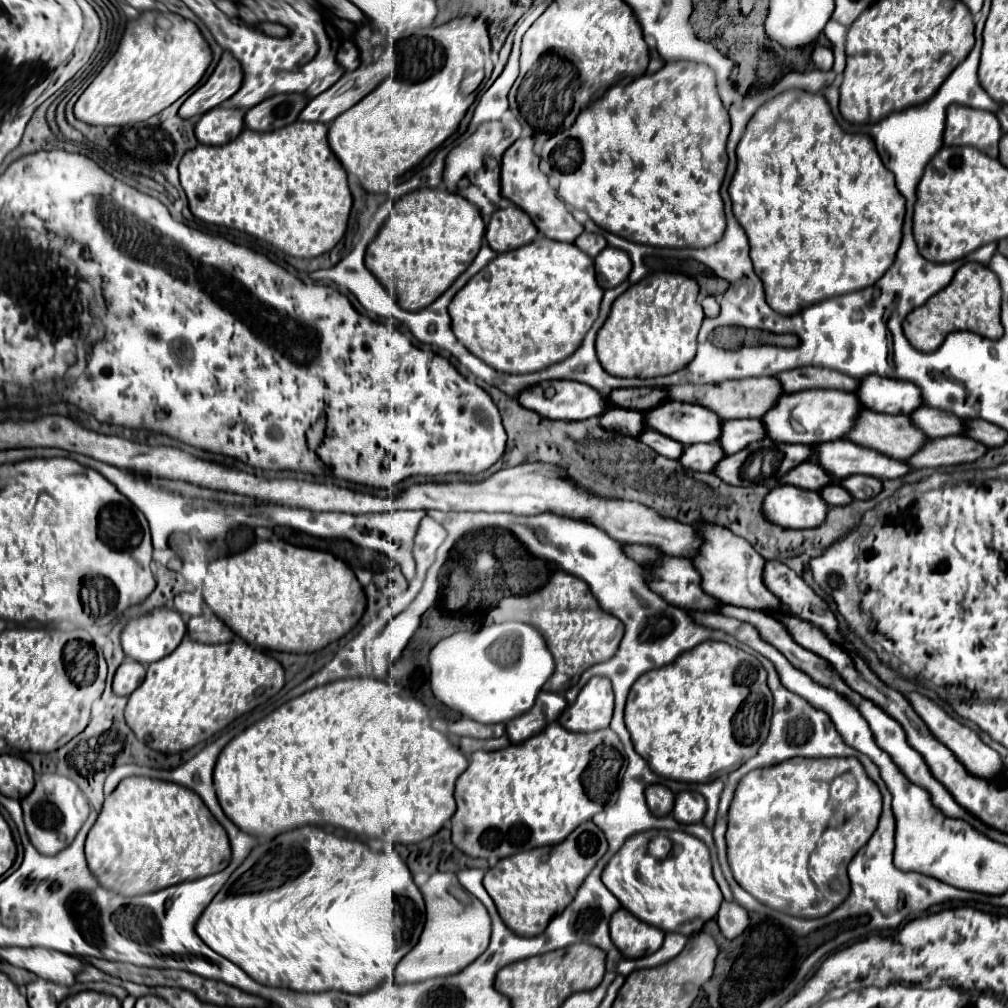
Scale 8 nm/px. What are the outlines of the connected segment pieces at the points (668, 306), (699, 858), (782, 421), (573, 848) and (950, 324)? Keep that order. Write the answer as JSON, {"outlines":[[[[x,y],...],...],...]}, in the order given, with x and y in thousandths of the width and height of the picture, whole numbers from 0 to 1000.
{"outlines":[[[[648,272],[618,290],[592,331],[592,353],[602,369],[618,375],[648,375],[672,369],[689,355],[691,331],[699,315],[691,300],[693,284],[680,272]]],[[[646,823],[632,827],[630,831],[626,829],[604,853],[598,865],[598,877],[612,889],[616,899],[622,901],[626,907],[634,909],[634,913],[658,925],[672,925],[678,929],[688,929],[695,925],[697,917],[713,905],[713,899],[717,895],[713,877],[707,871],[701,839],[693,831],[674,823]]],[[[805,385],[801,389],[789,389],[789,391],[775,391],[767,405],[763,405],[757,413],[757,425],[759,433],[769,438],[781,438],[781,440],[799,440],[807,442],[813,438],[824,438],[836,435],[844,421],[848,419],[848,411],[854,407],[850,393],[844,389],[832,389],[832,387],[816,387],[816,385]]],[[[584,813],[570,821],[566,829],[553,839],[531,841],[495,853],[491,861],[483,863],[479,877],[489,891],[495,909],[511,927],[533,929],[543,921],[549,909],[557,907],[568,895],[572,881],[600,845],[600,827]]],[[[971,260],[955,262],[941,284],[938,284],[932,292],[924,294],[916,304],[908,306],[896,319],[896,329],[902,341],[914,349],[930,347],[938,333],[947,327],[961,327],[973,331],[977,335],[993,335],[995,323],[991,317],[993,312],[993,284],[987,270]]]]}

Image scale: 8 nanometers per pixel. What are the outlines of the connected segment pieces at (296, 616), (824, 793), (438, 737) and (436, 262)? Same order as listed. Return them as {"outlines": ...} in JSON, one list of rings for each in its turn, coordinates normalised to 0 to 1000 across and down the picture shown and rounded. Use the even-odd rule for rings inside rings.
{"outlines":[[[[281,536],[254,537],[231,552],[207,560],[201,579],[203,599],[243,637],[263,645],[309,649],[342,631],[360,611],[364,593],[350,565],[326,548],[285,540]]],[[[805,752],[805,754],[781,754],[781,758],[771,758],[769,762],[755,762],[749,766],[743,766],[735,776],[729,786],[729,794],[725,796],[723,802],[723,821],[721,821],[721,849],[723,849],[723,859],[729,869],[729,873],[743,885],[747,887],[755,897],[775,903],[783,909],[793,909],[793,911],[814,911],[826,905],[840,889],[842,889],[842,871],[840,871],[840,859],[844,851],[850,847],[852,841],[856,841],[862,833],[862,829],[870,821],[870,813],[874,810],[874,786],[870,778],[858,768],[858,762],[850,752]],[[822,806],[844,806],[846,810],[838,812],[836,815],[828,815],[822,812]]],[[[344,673],[344,675],[334,675],[334,677],[326,677],[322,681],[311,683],[307,687],[303,687],[301,690],[287,694],[285,698],[281,698],[279,702],[269,706],[255,718],[247,720],[237,730],[233,730],[217,748],[211,774],[213,774],[213,784],[215,784],[217,798],[219,798],[221,806],[227,810],[229,815],[233,815],[239,823],[243,823],[245,827],[251,827],[251,829],[273,831],[273,829],[277,829],[285,823],[291,823],[295,819],[328,817],[328,819],[334,819],[334,821],[340,821],[340,823],[346,823],[352,827],[380,831],[388,837],[392,837],[392,835],[412,837],[412,835],[418,835],[418,833],[430,829],[449,810],[449,806],[451,806],[451,792],[449,792],[451,774],[461,766],[463,760],[465,760],[465,756],[463,756],[461,748],[453,742],[453,738],[449,738],[441,728],[434,726],[428,720],[426,706],[416,694],[394,690],[384,677],[374,675],[374,673]]],[[[416,187],[398,194],[386,218],[364,244],[362,262],[382,284],[388,284],[398,306],[410,310],[434,298],[473,254],[481,232],[481,220],[465,198],[455,192]]]]}

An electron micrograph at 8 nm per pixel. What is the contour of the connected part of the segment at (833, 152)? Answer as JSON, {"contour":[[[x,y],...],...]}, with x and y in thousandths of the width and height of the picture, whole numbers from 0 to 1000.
{"contour":[[[781,89],[759,101],[743,119],[731,145],[731,171],[723,185],[727,212],[745,242],[749,272],[759,284],[761,302],[779,313],[818,296],[866,284],[886,262],[894,242],[898,196],[876,165],[862,135],[836,131],[814,93]]]}

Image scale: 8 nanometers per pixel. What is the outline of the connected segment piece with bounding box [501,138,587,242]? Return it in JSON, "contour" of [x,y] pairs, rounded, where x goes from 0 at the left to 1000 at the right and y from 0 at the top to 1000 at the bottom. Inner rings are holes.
{"contour":[[[529,137],[511,139],[499,153],[497,192],[519,206],[527,214],[527,218],[531,218],[535,230],[539,230],[547,238],[570,240],[570,236],[578,230],[578,222],[574,222],[569,214],[582,214],[582,210],[574,207],[564,209],[559,199],[551,194],[551,188],[545,185],[543,175],[535,169],[535,155],[529,151]]]}

